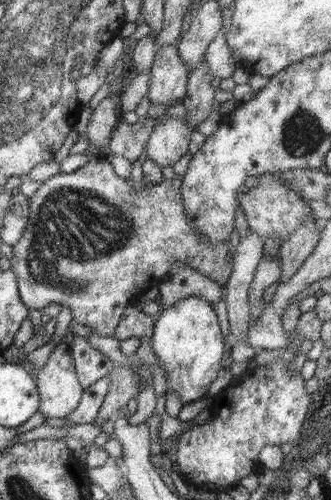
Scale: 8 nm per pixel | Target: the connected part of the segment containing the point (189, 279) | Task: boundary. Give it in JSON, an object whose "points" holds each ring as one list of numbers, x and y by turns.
{"points":[[174,261,157,286,160,294,158,313,176,304,181,298,198,297,212,304,223,300,223,285,182,261]]}

